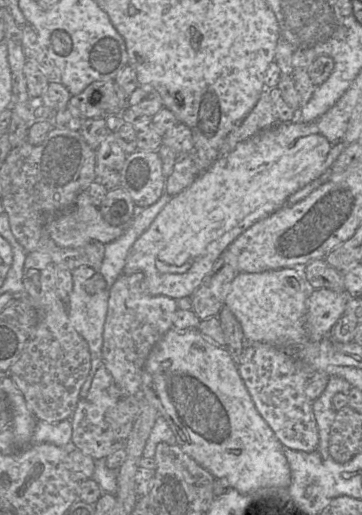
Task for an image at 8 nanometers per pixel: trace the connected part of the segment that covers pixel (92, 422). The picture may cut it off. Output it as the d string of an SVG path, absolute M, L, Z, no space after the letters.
M102 363L97 369L91 387L86 397L81 398L74 413L72 421L71 446L80 450L83 454L94 460L106 459L113 450L116 442L111 426L105 419L107 410L115 405L123 397L121 389L116 384L113 376Z

